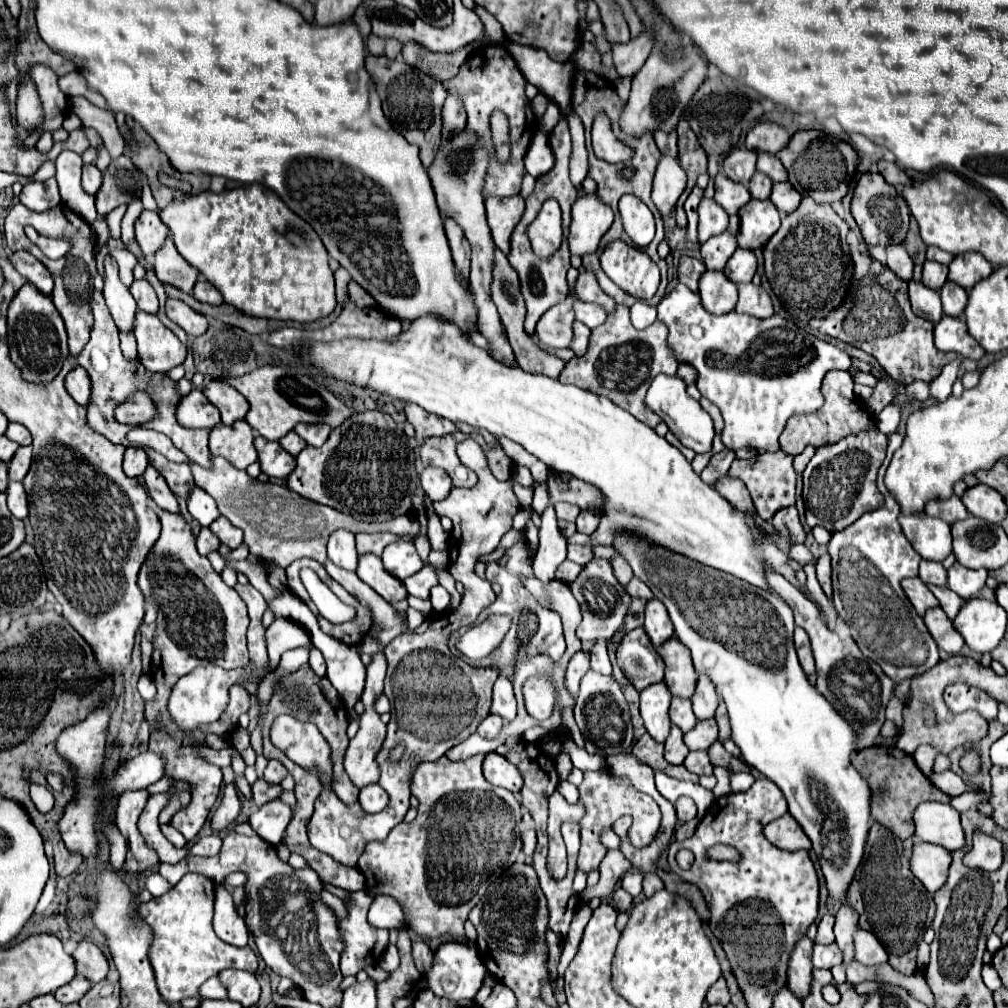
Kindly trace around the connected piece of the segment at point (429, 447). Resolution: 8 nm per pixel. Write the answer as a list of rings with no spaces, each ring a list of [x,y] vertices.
[[[453,435],[445,437],[429,437],[419,447],[421,461],[425,467],[441,467],[453,479],[453,487],[473,487],[477,483],[477,475],[471,469],[461,465],[457,453],[457,441]]]

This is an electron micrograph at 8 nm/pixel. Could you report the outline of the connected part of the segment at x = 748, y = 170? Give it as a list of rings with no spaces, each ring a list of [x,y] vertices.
[[[735,147],[729,151],[729,155],[723,161],[725,175],[733,181],[747,185],[755,173],[755,161],[757,161],[757,151]]]

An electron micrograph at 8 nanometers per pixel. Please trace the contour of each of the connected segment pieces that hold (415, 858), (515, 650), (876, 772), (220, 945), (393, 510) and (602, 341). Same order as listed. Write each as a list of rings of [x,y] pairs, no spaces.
[[[445,755],[433,763],[419,763],[411,777],[411,793],[419,799],[419,813],[413,823],[399,823],[381,843],[369,843],[357,867],[365,875],[367,891],[385,893],[399,901],[405,913],[405,925],[417,935],[441,937],[445,933],[463,937],[463,923],[469,911],[485,895],[487,887],[517,859],[521,839],[517,825],[521,821],[521,805],[507,789],[493,787],[481,773],[485,755],[473,755],[463,761],[451,761]]]
[[[517,541],[511,549],[505,551],[505,563],[501,561],[487,561],[487,579],[497,581],[501,585],[501,595],[493,605],[485,609],[485,613],[495,613],[495,615],[507,615],[511,617],[511,629],[507,631],[505,639],[501,645],[487,655],[485,659],[465,659],[469,665],[479,665],[479,667],[489,667],[497,665],[501,669],[501,675],[511,679],[511,667],[519,657],[533,657],[533,655],[545,655],[549,651],[549,657],[553,661],[559,661],[565,653],[565,639],[563,639],[563,627],[561,627],[561,617],[549,609],[545,609],[535,597],[525,589],[521,577],[535,577],[533,575],[533,559],[535,559],[535,549],[527,545],[527,541]]]
[[[867,747],[853,755],[853,765],[869,781],[873,789],[871,815],[881,825],[889,827],[899,839],[913,835],[913,811],[923,801],[949,801],[951,797],[939,791],[915,765],[913,757],[897,747]]]
[[[187,873],[165,895],[139,905],[139,915],[145,919],[145,923],[151,925],[155,933],[149,957],[159,993],[167,1003],[175,1003],[185,997],[199,997],[199,987],[209,977],[219,975],[219,971],[223,969],[247,969],[249,973],[257,971],[257,957],[251,947],[237,949],[217,939],[211,923],[213,899],[215,883],[199,873]]]
[[[381,411],[353,413],[341,427],[335,427],[323,447],[307,445],[297,455],[297,467],[287,477],[287,487],[305,499],[333,507],[361,521],[387,521],[397,515],[413,513],[413,495],[419,485],[415,471],[415,451],[407,445],[407,435],[397,427],[391,415]]]
[[[617,305],[607,321],[591,331],[587,353],[583,357],[573,357],[561,371],[559,381],[593,391],[595,395],[603,395],[621,409],[629,411],[641,423],[655,429],[663,419],[645,405],[647,389],[659,373],[675,375],[679,365],[671,345],[667,343],[667,337],[669,329],[665,323],[655,321],[647,329],[635,329],[629,317],[629,307]]]

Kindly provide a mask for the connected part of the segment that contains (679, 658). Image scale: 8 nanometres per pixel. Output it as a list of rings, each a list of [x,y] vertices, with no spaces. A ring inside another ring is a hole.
[[[667,639],[657,653],[665,661],[665,685],[677,697],[691,697],[697,685],[697,673],[691,661],[691,651],[677,639]]]

